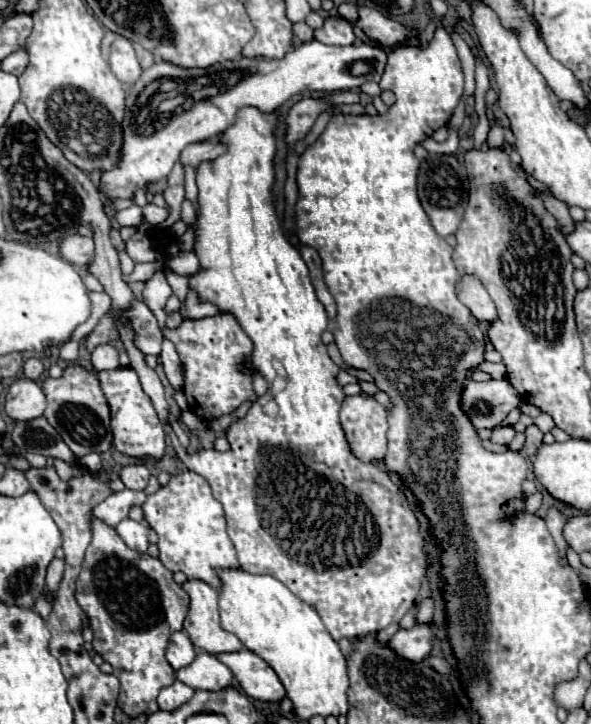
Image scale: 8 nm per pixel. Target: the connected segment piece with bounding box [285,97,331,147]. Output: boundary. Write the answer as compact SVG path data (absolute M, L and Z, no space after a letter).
M311 97L295 103L287 115L287 137L285 137L287 145L293 147L299 139L303 139L309 133L309 129L313 127L319 113L327 107L331 107L331 105L327 105L321 99L311 99Z

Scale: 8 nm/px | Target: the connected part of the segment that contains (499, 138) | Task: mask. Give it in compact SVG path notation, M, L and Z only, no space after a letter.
M493 119L493 121L491 121L491 131L489 131L487 141L489 141L489 147L499 147L499 149L501 149L501 147L505 145L503 127L497 123L497 119Z

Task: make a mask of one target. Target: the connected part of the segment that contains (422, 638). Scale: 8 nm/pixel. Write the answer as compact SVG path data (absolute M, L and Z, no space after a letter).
M415 625L413 629L399 629L389 641L389 649L399 657L419 663L431 651L431 641L435 639L435 631L431 625Z

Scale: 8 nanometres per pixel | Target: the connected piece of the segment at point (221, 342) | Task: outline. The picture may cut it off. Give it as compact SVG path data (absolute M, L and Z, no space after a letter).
M227 313L215 315L213 324L212 317L193 321L183 320L179 329L175 331L163 329L163 335L171 339L177 347L177 353L185 369L183 393L189 401L189 409L197 417L211 421L221 415L233 413L247 399L253 401L257 399L253 391L251 375L241 373L237 369L237 363L245 363L249 359L253 343L249 341L249 337L243 333L243 329L237 325L237 321L231 315Z

